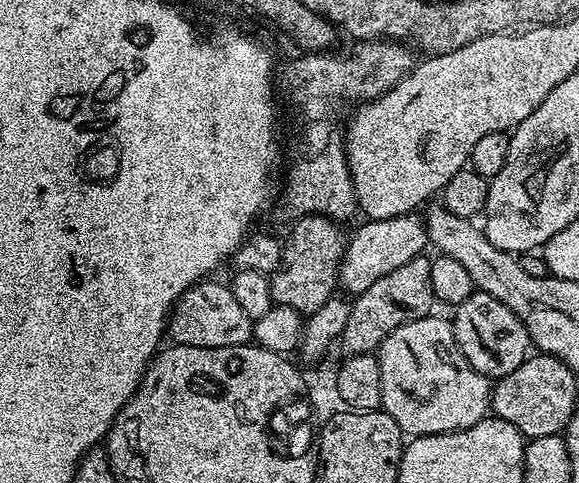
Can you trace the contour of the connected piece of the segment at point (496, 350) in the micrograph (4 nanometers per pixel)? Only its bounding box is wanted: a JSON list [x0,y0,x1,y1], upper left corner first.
[454,289,532,381]

